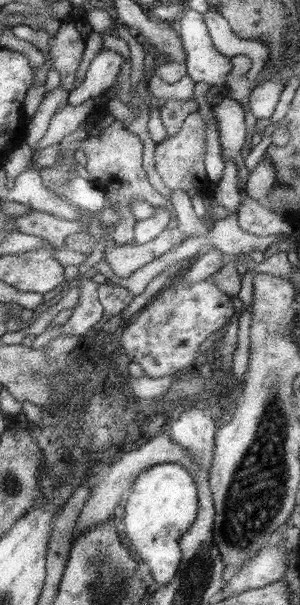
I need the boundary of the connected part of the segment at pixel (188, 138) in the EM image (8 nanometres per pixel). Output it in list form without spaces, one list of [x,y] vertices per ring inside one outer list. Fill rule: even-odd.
[[[197,111],[186,115],[180,130],[163,142],[156,143],[154,150],[155,170],[168,189],[188,191],[190,187],[195,187],[204,193],[209,189],[203,168],[204,126]]]

